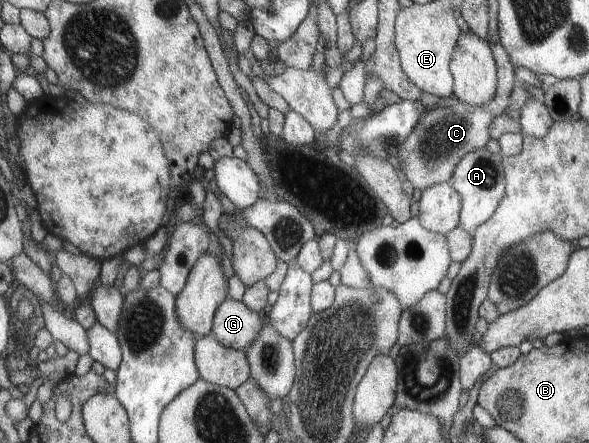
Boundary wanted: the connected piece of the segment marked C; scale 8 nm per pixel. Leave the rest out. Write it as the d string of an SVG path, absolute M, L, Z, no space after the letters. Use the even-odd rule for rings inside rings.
M489 41L488 44L492 48L496 62L496 95L493 96L493 99L482 106L472 106L453 99L453 102L445 107L427 109L411 128L407 138L401 140L399 148L395 150L397 152L395 156L399 160L398 171L400 171L401 178L409 181L413 188L419 191L432 187L433 184L450 181L456 165L469 152L477 148L485 148L485 144L491 138L489 124L508 107L509 96L517 82L514 68L499 41Z

